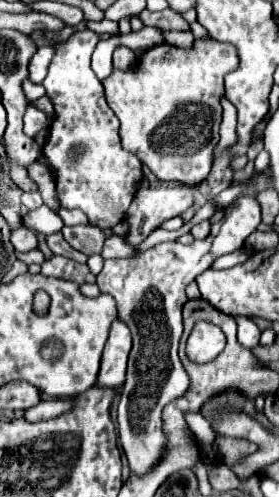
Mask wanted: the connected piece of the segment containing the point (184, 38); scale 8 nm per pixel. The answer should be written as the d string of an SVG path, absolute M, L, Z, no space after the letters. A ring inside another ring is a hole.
M165 30L165 42L173 44L173 46L179 46L179 48L187 48L187 44L193 42L193 34L189 30L185 30L185 32L169 32L169 30Z

